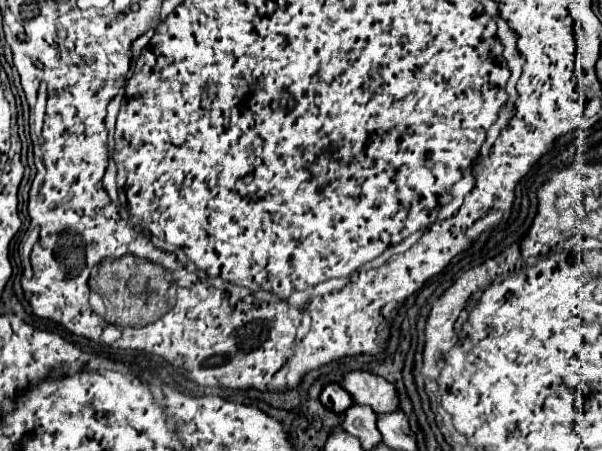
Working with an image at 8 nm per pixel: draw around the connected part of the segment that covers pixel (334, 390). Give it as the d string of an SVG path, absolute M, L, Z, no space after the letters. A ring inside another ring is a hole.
M328 384L322 394L320 394L320 402L332 410L334 414L342 414L348 410L348 406L352 406L352 396L338 384Z

